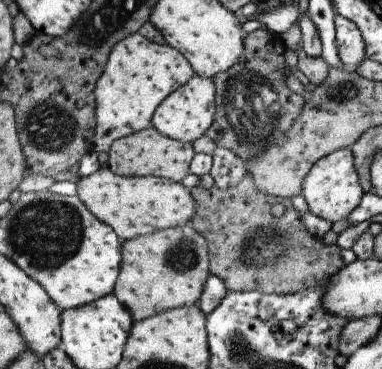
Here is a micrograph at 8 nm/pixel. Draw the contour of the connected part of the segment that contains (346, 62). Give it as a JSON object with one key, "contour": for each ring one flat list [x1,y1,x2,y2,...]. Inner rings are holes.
{"contour":[[342,16,333,19,336,51,340,62,347,69,352,69,364,60,364,42,358,28]]}

